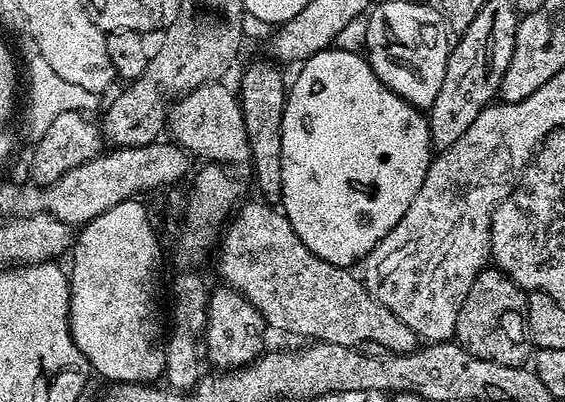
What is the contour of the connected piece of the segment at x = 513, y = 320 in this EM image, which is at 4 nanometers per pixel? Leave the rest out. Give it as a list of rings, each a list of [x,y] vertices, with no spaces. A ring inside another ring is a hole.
[[[487,266],[476,278],[472,290],[458,316],[457,343],[476,358],[496,362],[500,366],[521,368],[531,359],[532,337],[526,321],[527,293],[497,266]]]

